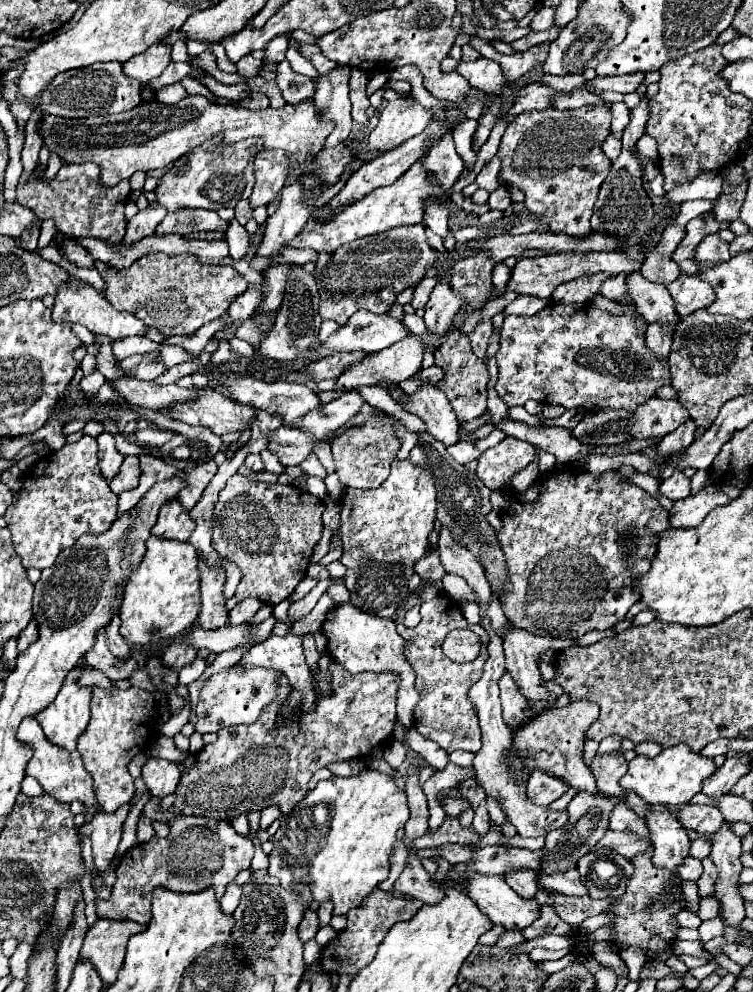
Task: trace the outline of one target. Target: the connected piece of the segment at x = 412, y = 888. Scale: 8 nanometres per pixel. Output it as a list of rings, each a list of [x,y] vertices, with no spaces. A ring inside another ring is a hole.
[[[417,850],[409,852],[409,860],[405,864],[405,870],[401,872],[397,882],[393,884],[393,890],[403,896],[417,898],[425,904],[437,904],[445,898],[443,888],[439,884],[433,884],[431,874],[421,866],[421,862],[417,858]]]

